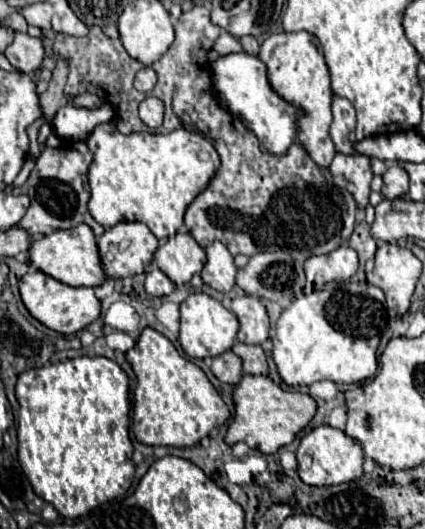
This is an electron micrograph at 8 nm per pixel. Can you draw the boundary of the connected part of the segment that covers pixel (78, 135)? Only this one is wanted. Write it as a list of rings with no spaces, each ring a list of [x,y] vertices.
[[[64,106],[58,110],[56,118],[52,120],[56,128],[56,136],[66,138],[66,140],[86,140],[90,132],[104,122],[110,122],[114,110],[112,108],[74,108],[74,106]]]

